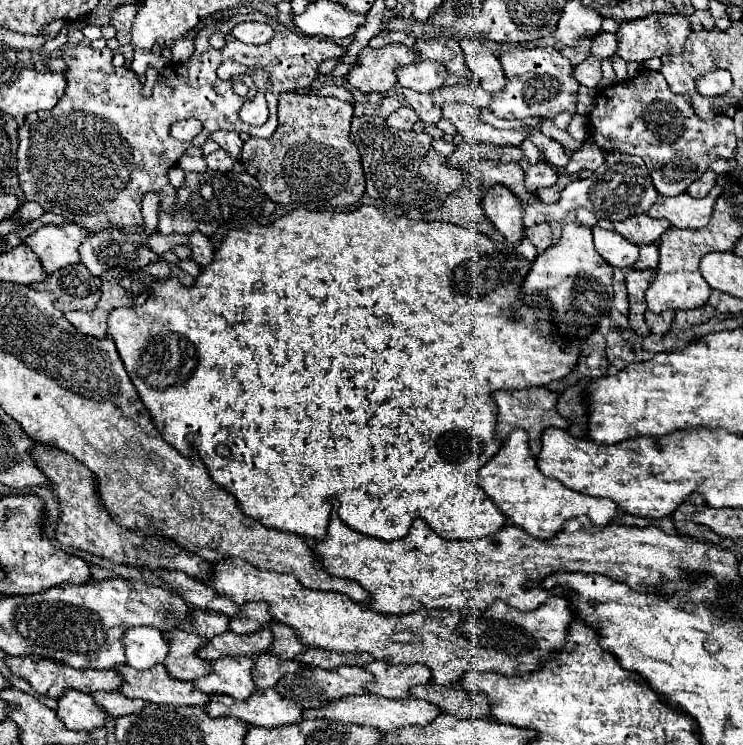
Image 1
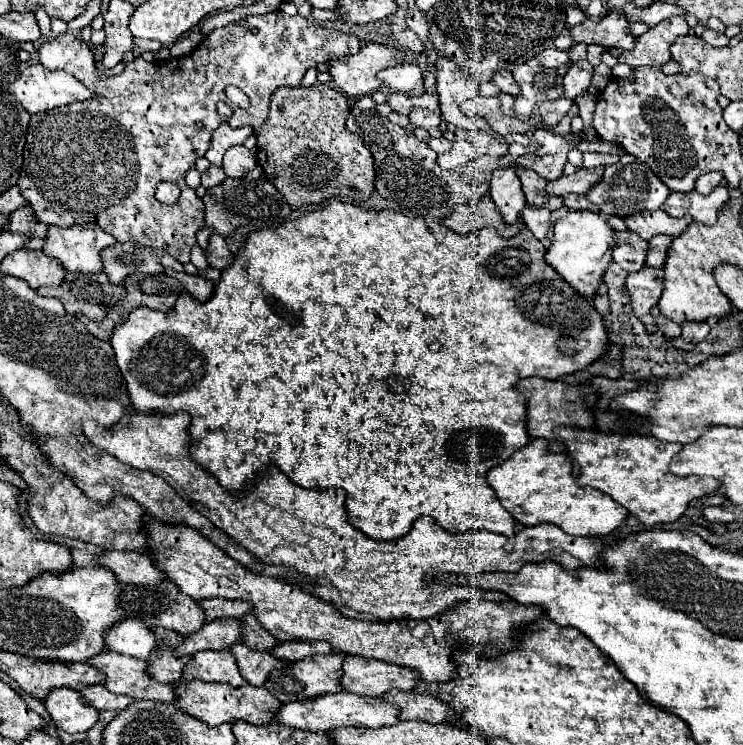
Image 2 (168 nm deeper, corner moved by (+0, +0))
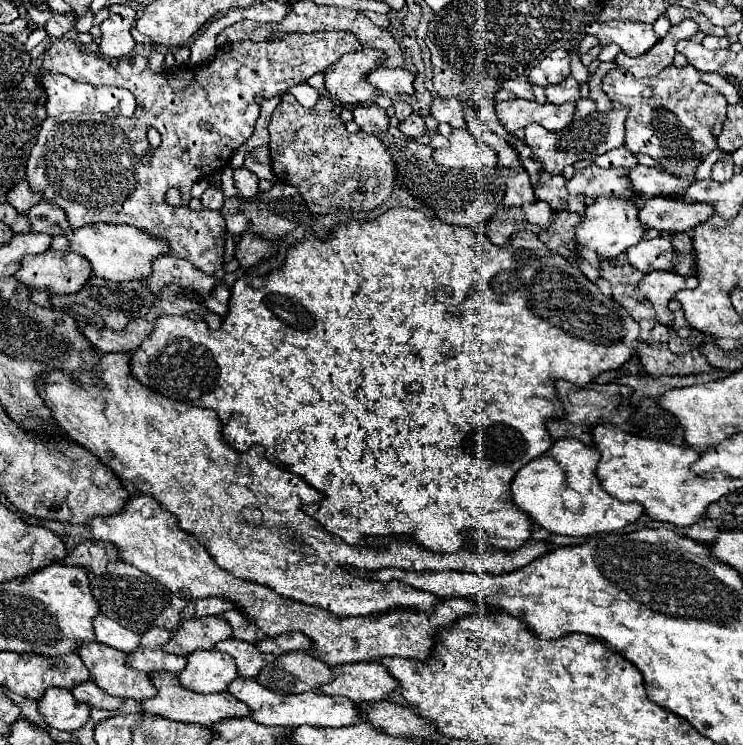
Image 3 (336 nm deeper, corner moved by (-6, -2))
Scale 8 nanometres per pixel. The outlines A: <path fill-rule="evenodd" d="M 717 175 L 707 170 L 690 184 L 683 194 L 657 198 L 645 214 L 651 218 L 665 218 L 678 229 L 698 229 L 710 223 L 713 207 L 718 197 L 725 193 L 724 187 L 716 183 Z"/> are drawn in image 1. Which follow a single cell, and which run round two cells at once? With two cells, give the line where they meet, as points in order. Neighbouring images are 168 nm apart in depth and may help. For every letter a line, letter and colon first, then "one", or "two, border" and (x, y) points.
A: two, border (717, 183), (708, 193), (699, 198), (685, 192)

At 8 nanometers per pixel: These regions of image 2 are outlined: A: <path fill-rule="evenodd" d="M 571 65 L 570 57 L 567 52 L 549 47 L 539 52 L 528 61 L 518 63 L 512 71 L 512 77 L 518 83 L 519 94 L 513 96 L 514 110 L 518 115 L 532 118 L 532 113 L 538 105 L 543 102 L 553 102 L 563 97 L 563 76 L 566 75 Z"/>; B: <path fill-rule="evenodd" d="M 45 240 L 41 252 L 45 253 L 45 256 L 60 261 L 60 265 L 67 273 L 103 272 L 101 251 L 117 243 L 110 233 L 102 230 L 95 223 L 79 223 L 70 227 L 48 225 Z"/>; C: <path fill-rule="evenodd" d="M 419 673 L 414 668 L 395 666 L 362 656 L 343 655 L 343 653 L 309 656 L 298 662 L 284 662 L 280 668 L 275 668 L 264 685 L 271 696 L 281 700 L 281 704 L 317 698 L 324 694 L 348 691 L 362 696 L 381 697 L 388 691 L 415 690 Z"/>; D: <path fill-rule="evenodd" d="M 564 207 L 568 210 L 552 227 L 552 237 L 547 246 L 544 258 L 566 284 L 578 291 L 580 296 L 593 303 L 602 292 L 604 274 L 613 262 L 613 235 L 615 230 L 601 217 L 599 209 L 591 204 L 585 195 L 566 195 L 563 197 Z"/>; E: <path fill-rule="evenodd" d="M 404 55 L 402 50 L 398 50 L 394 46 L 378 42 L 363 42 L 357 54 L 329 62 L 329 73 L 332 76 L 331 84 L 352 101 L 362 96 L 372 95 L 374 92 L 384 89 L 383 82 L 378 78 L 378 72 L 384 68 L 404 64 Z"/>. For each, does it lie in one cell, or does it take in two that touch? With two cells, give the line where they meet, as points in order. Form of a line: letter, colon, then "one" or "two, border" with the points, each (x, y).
A: one
B: one
C: two, border (345, 655), (342, 663), (342, 675), (339, 679), (344, 690)
D: two, border (568, 210), (589, 209), (598, 213)
E: one

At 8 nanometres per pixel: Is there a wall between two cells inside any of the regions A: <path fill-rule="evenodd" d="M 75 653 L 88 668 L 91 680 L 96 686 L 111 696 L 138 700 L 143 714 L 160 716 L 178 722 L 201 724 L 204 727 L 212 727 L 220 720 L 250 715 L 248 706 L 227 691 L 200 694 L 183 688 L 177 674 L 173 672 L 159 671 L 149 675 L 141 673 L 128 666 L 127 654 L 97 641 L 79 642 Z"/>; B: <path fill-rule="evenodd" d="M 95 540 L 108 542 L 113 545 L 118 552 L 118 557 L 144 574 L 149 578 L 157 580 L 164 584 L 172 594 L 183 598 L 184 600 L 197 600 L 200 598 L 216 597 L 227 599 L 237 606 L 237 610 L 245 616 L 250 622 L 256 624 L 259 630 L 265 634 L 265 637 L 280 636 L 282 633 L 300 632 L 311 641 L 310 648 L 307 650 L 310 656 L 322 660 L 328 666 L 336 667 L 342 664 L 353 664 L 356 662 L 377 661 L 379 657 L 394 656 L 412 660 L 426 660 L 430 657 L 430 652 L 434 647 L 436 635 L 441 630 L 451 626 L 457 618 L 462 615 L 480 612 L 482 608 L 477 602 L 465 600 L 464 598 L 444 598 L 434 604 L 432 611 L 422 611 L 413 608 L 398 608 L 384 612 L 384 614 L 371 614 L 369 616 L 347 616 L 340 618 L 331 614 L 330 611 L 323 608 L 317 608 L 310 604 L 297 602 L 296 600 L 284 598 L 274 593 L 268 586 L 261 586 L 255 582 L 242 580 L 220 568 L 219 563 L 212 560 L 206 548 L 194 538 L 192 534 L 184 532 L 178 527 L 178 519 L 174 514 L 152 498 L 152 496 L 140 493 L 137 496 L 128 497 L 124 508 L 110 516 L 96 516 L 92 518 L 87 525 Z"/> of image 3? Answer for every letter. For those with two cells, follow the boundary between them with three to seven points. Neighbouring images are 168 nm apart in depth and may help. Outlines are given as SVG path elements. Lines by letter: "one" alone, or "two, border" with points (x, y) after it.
A: two, border (149, 675), (149, 679), (155, 688), (155, 693), (140, 702)
B: one

